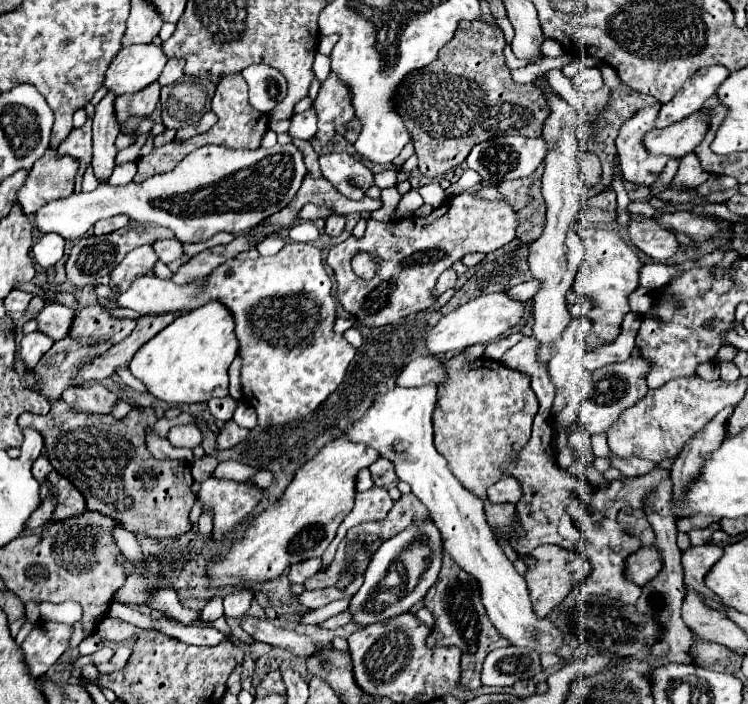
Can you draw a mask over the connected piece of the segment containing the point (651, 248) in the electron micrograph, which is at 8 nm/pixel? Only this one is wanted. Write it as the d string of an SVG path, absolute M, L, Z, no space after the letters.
M641 214L631 216L629 238L641 252L655 260L671 258L679 246L677 238L671 232L657 226L653 218L645 218Z

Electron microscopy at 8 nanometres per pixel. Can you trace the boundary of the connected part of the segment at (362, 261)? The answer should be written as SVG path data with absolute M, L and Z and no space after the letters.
M361 252L361 254L355 254L353 256L353 272L359 276L359 278L365 278L365 280L369 280L369 278L373 278L373 274L377 272L377 266L379 266L379 260L377 260L377 256L373 256L373 254L365 254L365 252Z

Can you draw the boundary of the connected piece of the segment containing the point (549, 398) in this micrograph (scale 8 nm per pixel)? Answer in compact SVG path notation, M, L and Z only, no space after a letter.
M525 336L519 344L515 344L511 350L507 350L501 358L501 362L505 366L529 374L531 386L543 386L543 388L535 388L541 406L533 420L531 440L521 450L519 462L505 466L505 472L519 478L523 484L523 498L515 504L521 526L515 528L515 534L511 536L511 546L517 550L519 556L531 552L533 548L537 548L541 544L561 546L561 536L559 536L557 528L559 528L561 516L567 514L581 532L579 550L583 554L587 554L591 568L595 572L595 586L587 586L587 592L583 592L583 594L607 596L607 598L615 598L623 604L635 606L635 602L641 594L641 588L627 582L623 570L625 570L625 558L629 554L637 552L641 548L641 542L637 538L623 534L621 526L617 524L615 518L617 518L617 512L625 506L641 508L645 504L645 494L649 494L649 490L653 490L653 486L657 486L657 482L661 482L661 478L665 478L665 474L669 474L669 470L657 468L651 474L641 476L641 478L613 480L613 484L609 484L605 490L597 492L597 488L593 484L589 484L577 476L571 476L567 470L557 466L555 452L553 452L553 428L551 428L551 404L555 398L555 388L549 380L545 366L537 364L535 350L537 350L537 340L531 336Z

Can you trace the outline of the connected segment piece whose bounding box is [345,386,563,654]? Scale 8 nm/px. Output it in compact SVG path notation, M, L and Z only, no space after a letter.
M397 386L391 393L376 396L373 406L351 424L345 434L350 441L363 442L375 448L383 458L391 458L399 480L409 482L413 494L429 508L431 518L443 536L445 552L463 570L479 580L483 606L499 634L517 648L537 650L537 654L557 654L563 646L563 632L551 620L537 618L525 578L507 560L485 522L481 498L461 486L461 482L447 468L445 458L433 446L431 412L437 400L435 394L437 386Z

